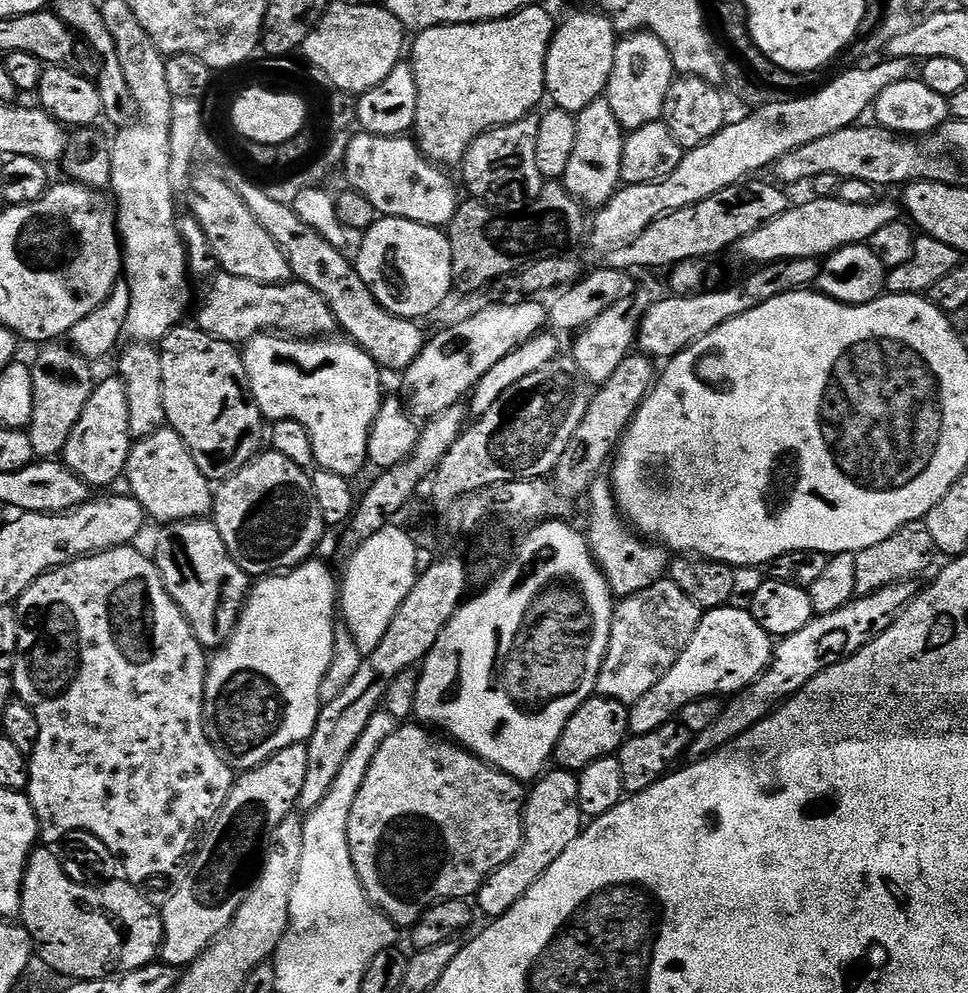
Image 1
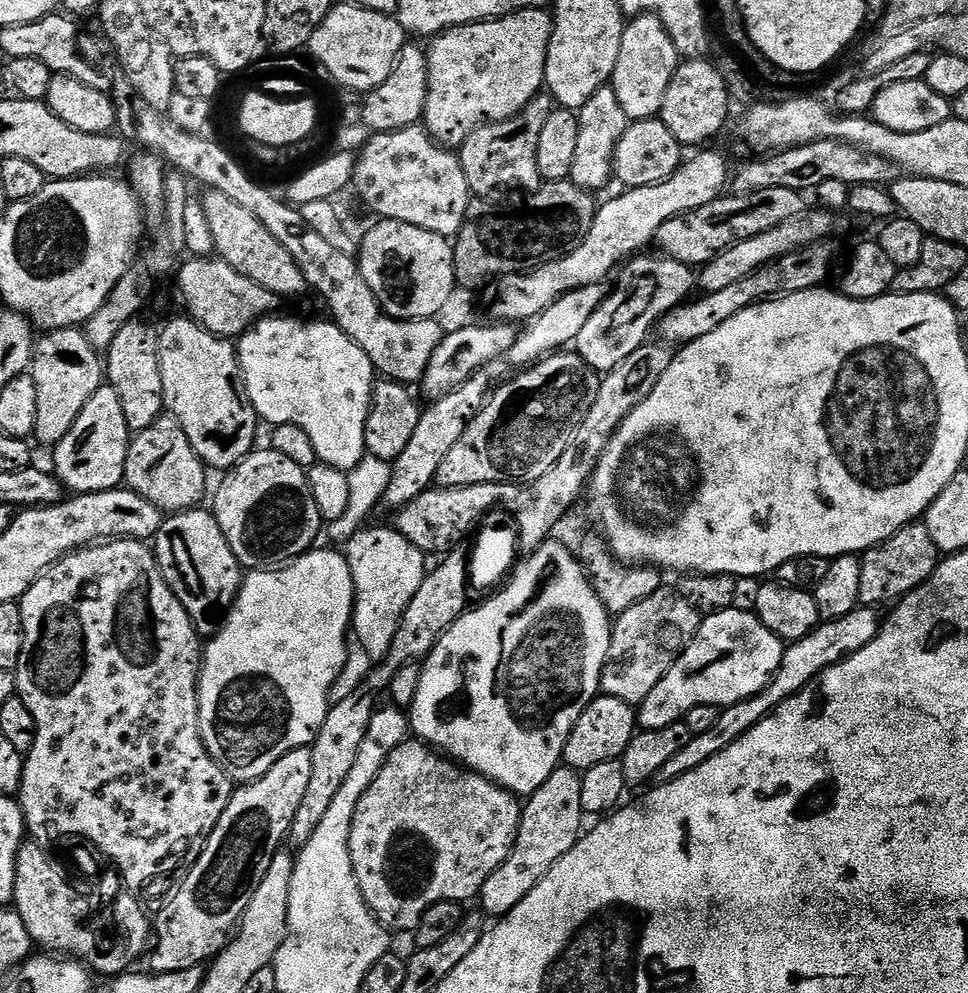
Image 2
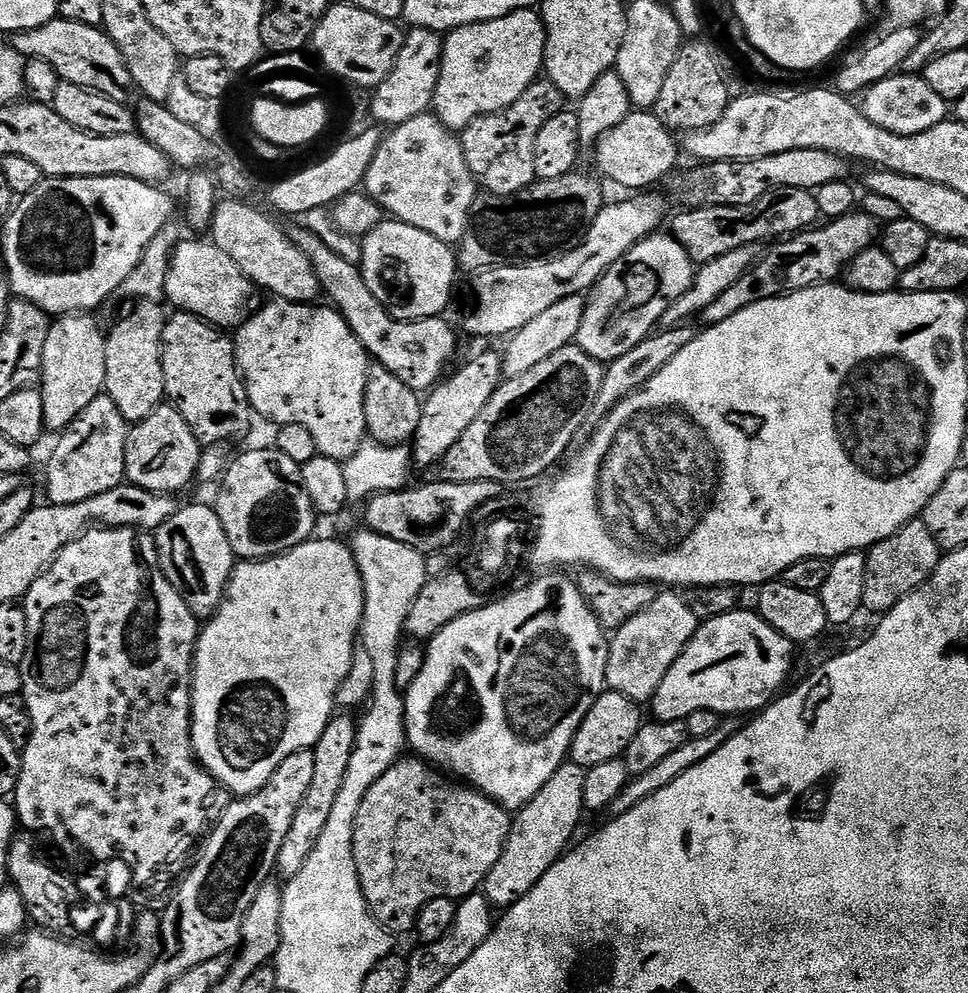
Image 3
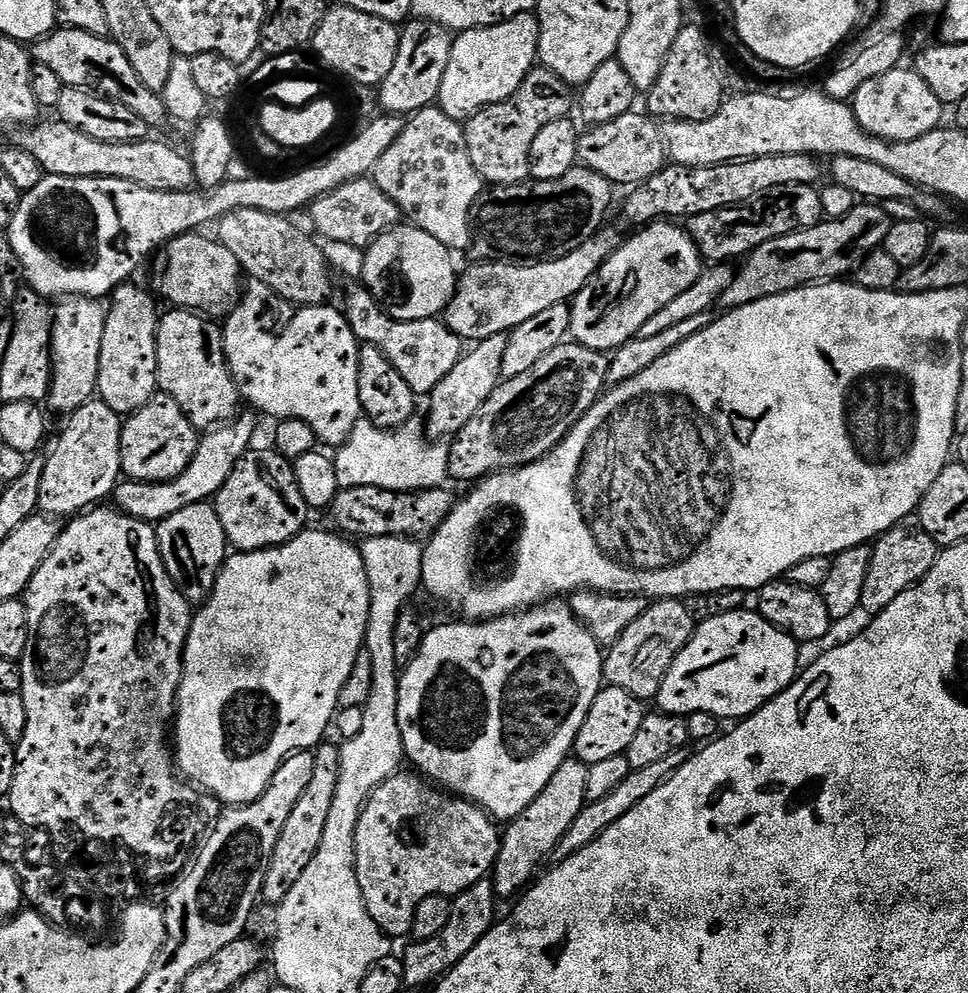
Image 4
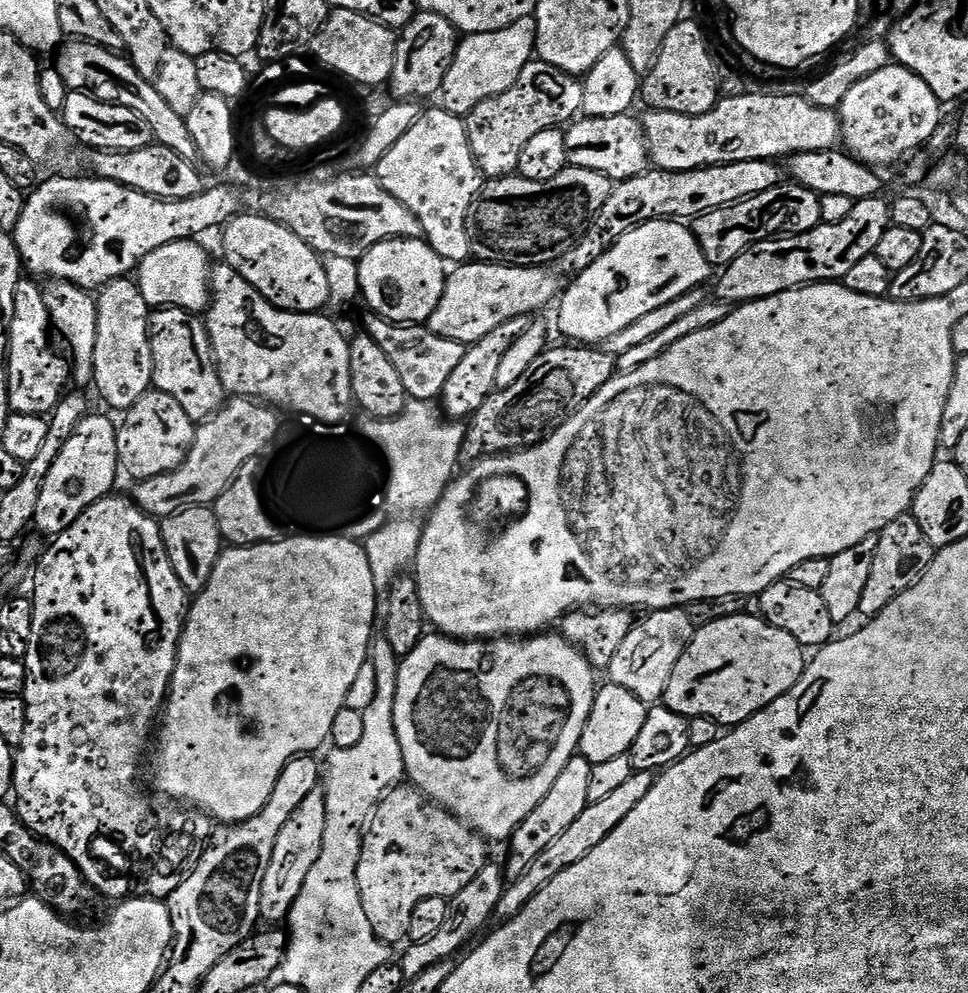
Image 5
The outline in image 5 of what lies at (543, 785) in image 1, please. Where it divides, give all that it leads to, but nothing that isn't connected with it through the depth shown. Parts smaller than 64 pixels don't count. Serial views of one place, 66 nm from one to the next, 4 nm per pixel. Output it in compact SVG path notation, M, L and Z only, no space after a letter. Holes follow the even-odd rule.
M579 754L572 756L570 762L566 762L562 774L558 774L554 786L550 786L550 794L546 794L546 798L542 798L542 802L538 802L538 806L534 806L534 810L526 814L526 822L522 822L518 830L514 830L506 844L506 876L509 881L522 878L522 874L526 874L526 870L530 870L534 861L541 857L542 850L546 850L546 846L551 846L581 816L582 810L586 810L590 798L592 766L586 757Z

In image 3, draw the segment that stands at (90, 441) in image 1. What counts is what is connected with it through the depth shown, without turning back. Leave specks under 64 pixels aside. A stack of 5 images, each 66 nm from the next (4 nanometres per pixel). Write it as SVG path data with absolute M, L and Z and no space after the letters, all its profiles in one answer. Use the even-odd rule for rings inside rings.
M102 394L74 418L74 422L59 433L56 449L48 460L48 473L44 480L48 483L49 505L86 502L106 490L114 490L125 483L124 463L126 462L126 438L130 425L118 414L118 406L110 402L107 394Z

